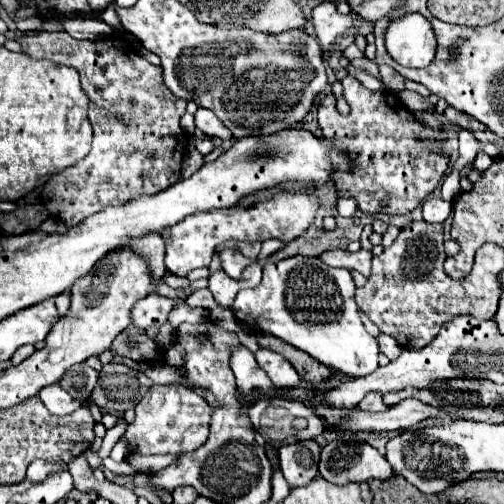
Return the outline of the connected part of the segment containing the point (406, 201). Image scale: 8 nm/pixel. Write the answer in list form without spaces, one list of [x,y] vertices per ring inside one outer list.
[[[353,76],[343,78],[343,98],[351,106],[349,116],[337,112],[337,98],[333,94],[323,96],[317,116],[323,136],[351,160],[351,170],[335,170],[333,182],[339,198],[355,198],[361,212],[367,214],[407,214],[415,210],[425,196],[429,196],[441,178],[445,176],[451,160],[451,152],[445,146],[429,146],[423,140],[433,138],[437,142],[447,140],[441,128],[429,128],[421,124],[407,106],[387,90],[371,92],[361,86]]]

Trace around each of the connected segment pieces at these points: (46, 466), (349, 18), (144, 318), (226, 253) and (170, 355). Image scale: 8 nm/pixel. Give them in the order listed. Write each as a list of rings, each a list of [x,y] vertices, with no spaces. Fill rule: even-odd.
[[[35,460],[35,464],[31,464],[27,470],[27,480],[29,482],[41,482],[47,478],[47,472],[51,472],[51,470],[55,470],[53,464],[43,462],[43,460]]]
[[[323,2],[313,8],[311,22],[317,32],[317,38],[323,42],[323,58],[328,61],[333,40],[337,36],[343,36],[353,26],[353,14],[339,14],[333,2]]]
[[[149,294],[143,300],[139,300],[131,312],[133,324],[139,328],[149,328],[153,324],[165,324],[169,312],[175,308],[175,302],[171,298]]]
[[[225,248],[219,250],[219,258],[221,258],[221,268],[225,270],[225,274],[229,274],[231,278],[239,278],[243,268],[251,262],[249,258],[245,258],[239,250],[233,248]]]
[[[174,343],[165,351],[165,363],[179,368],[179,366],[185,362],[185,356],[183,356],[183,354],[185,354],[183,347],[178,343]]]

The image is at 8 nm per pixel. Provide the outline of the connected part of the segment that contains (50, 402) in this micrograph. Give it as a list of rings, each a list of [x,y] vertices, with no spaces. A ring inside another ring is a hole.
[[[51,384],[39,392],[39,398],[49,408],[51,414],[71,414],[77,408],[85,406],[83,400],[73,398],[69,392],[65,392],[59,384]]]

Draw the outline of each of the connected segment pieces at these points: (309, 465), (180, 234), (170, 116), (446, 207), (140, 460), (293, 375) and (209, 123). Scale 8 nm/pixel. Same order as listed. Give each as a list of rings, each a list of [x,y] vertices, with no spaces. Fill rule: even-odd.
[[[303,440],[279,450],[281,472],[291,488],[305,486],[313,478],[317,478],[317,462],[319,462],[319,444],[315,440]]]
[[[277,192],[273,198],[257,202],[251,208],[231,206],[225,210],[213,210],[213,212],[193,212],[185,220],[181,220],[179,224],[163,232],[163,240],[167,248],[167,254],[165,254],[167,270],[173,272],[175,276],[187,276],[195,268],[209,266],[217,246],[221,246],[227,240],[263,242],[269,238],[277,238],[287,244],[309,230],[309,226],[315,222],[317,208],[319,208],[319,198],[315,194]]]
[[[39,32],[35,36],[23,36],[21,48],[25,54],[33,58],[45,58],[55,64],[63,64],[75,68],[83,80],[83,88],[89,98],[89,122],[93,126],[93,148],[91,152],[79,160],[75,166],[57,172],[49,182],[41,198],[47,210],[59,218],[67,228],[77,226],[87,216],[105,210],[105,206],[119,206],[139,196],[153,196],[157,192],[167,190],[181,176],[181,160],[185,154],[185,136],[179,136],[183,130],[179,126],[181,116],[185,114],[187,100],[173,96],[165,82],[161,66],[153,66],[143,56],[127,46],[127,42],[119,36],[107,36],[99,40],[75,40],[67,32]]]
[[[443,198],[427,200],[423,202],[423,220],[443,224],[451,214],[451,202],[445,202]]]
[[[135,454],[135,456],[129,456],[127,462],[137,470],[137,472],[143,472],[143,474],[149,474],[149,472],[157,472],[161,468],[167,468],[169,464],[177,462],[179,456],[173,456],[173,454],[165,454],[165,456],[143,456]]]
[[[259,348],[255,352],[255,358],[277,388],[295,388],[301,382],[291,362],[287,362],[281,354],[275,354],[269,348]]]
[[[198,108],[195,116],[195,126],[204,134],[220,138],[221,140],[231,140],[229,128],[225,128],[213,112],[205,108]]]

